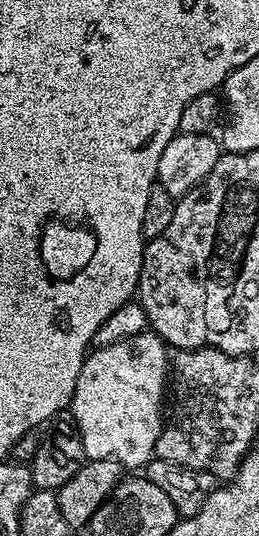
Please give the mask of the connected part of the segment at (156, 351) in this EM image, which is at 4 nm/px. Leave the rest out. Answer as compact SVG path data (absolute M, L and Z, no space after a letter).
M146 331L133 337L124 337L114 345L102 345L88 354L79 371L79 379L75 383L71 414L77 420L76 428L86 458L90 461L111 459L120 461L122 466L137 471L149 464L155 456L155 443L163 428L163 409L161 404L167 401L167 378L171 373L171 357L167 346L156 333Z

